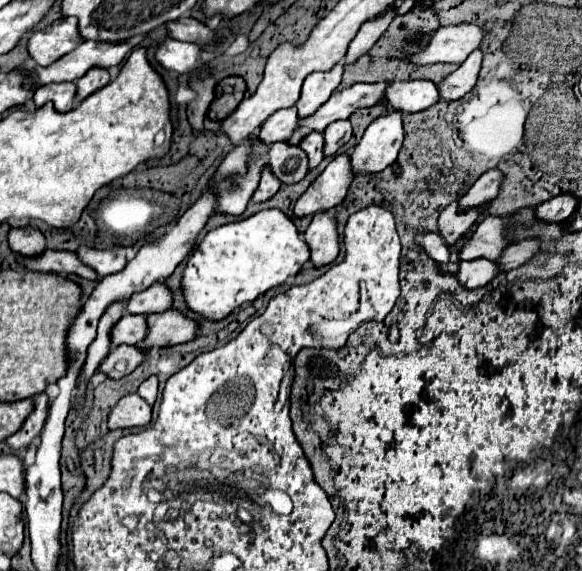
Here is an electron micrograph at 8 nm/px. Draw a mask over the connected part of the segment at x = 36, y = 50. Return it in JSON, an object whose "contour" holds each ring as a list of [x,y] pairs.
{"contour":[[[65,17],[47,25],[43,31],[35,31],[29,39],[27,49],[37,65],[47,67],[81,43],[83,39],[79,37],[79,23],[75,21],[75,17]]]}

